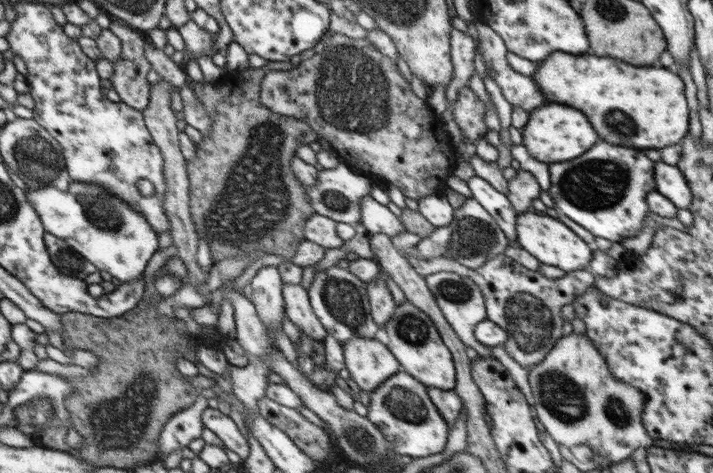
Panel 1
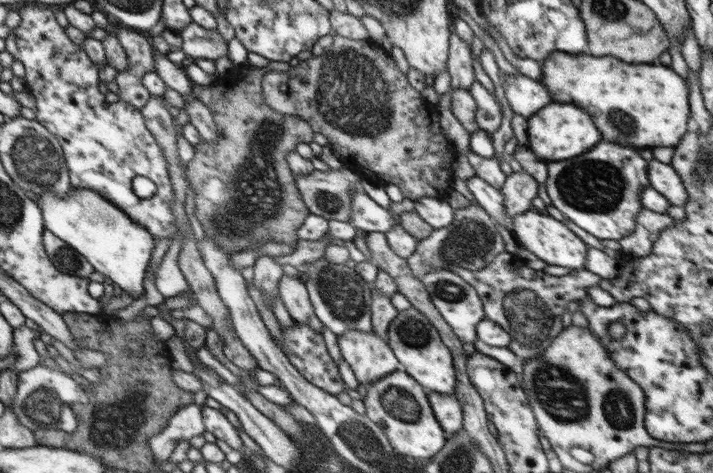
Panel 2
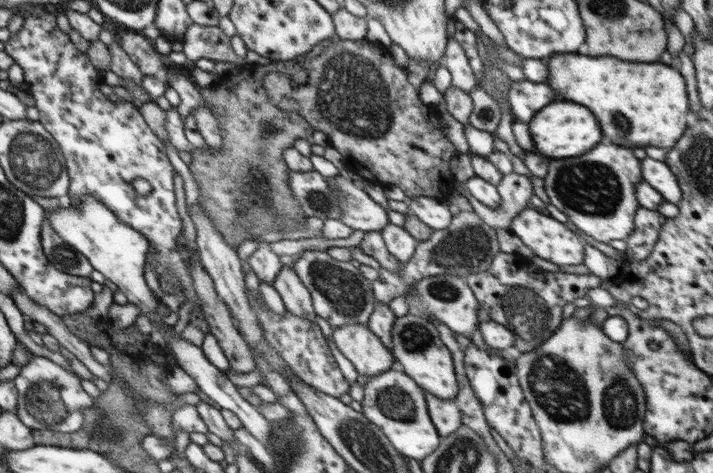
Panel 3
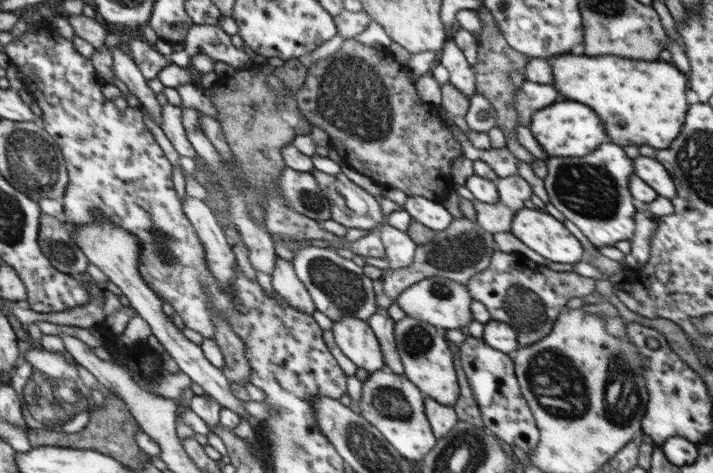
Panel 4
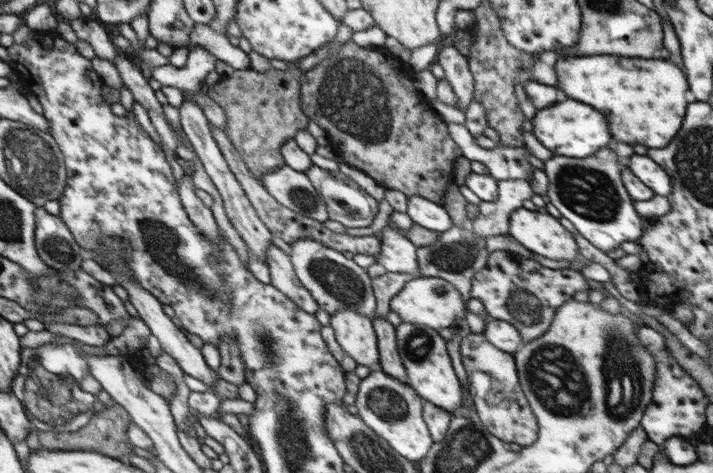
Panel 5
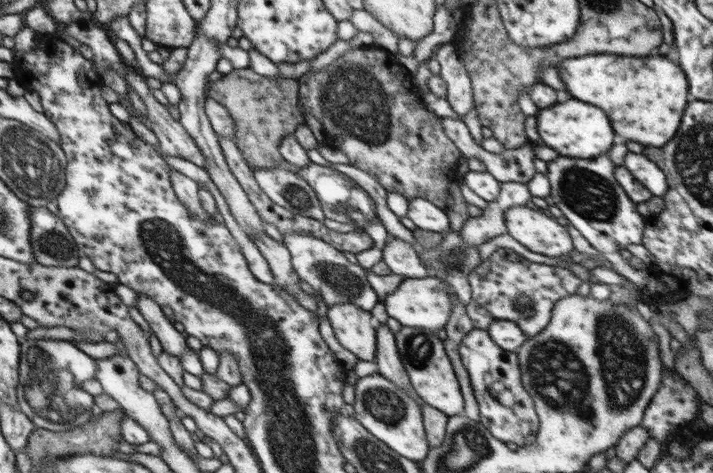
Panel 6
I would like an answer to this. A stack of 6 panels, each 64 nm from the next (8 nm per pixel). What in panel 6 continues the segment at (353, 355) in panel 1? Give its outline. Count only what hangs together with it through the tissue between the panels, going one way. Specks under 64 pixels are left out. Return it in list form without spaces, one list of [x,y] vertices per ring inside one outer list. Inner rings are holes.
[[[353,302],[328,306],[327,318],[335,337],[342,346],[360,361],[375,361],[377,349],[376,323],[371,311]]]

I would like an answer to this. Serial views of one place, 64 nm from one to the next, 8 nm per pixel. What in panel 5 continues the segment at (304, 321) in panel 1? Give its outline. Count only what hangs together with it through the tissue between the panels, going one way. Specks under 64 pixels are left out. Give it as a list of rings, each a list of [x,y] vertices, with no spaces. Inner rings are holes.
[[[268,245],[266,249],[268,256],[268,266],[271,276],[270,284],[274,288],[284,293],[286,297],[292,299],[298,307],[309,313],[315,313],[319,306],[316,300],[300,282],[296,276],[291,263],[291,255],[286,254],[286,251],[272,245]]]

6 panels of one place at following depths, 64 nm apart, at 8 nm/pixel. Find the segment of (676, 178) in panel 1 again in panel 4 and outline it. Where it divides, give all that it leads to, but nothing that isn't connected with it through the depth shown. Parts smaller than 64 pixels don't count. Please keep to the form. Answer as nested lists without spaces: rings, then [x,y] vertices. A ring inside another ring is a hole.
[[[638,156],[634,158],[635,175],[641,178],[648,186],[651,186],[658,194],[670,200],[676,198],[676,184],[670,172],[662,166],[661,162],[654,160],[654,158],[644,158]]]

